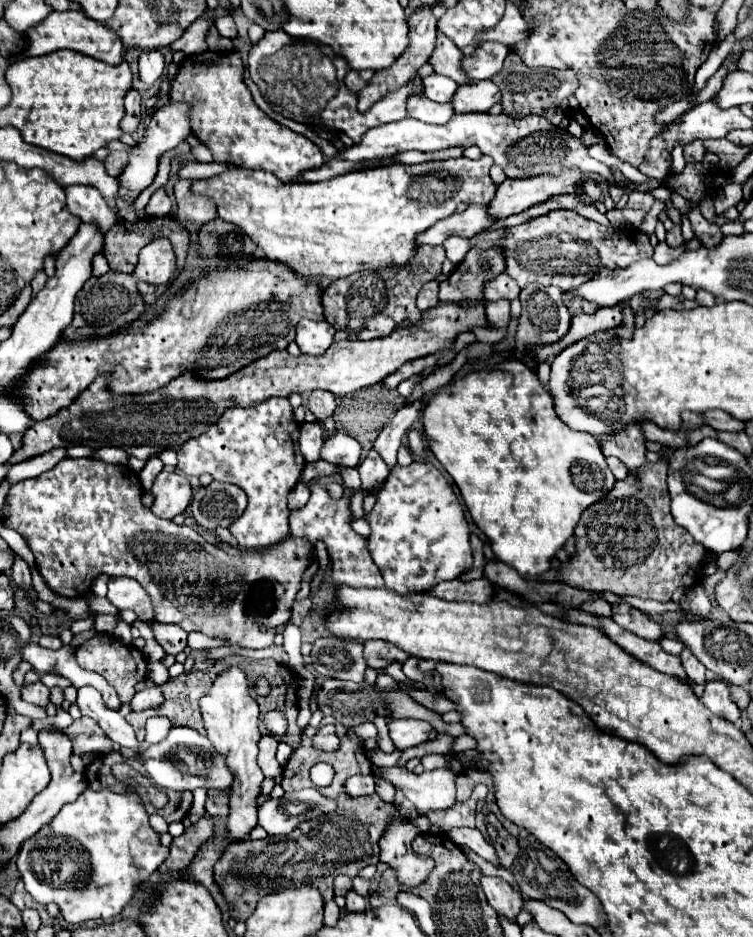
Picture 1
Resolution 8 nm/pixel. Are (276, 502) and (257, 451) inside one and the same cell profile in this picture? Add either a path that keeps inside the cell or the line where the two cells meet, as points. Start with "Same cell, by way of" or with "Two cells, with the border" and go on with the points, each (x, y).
Same cell, by way of (264, 483)

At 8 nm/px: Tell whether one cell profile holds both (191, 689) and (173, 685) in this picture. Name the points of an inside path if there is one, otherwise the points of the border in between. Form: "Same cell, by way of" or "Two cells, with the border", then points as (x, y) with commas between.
Same cell, by way of (181, 688)

